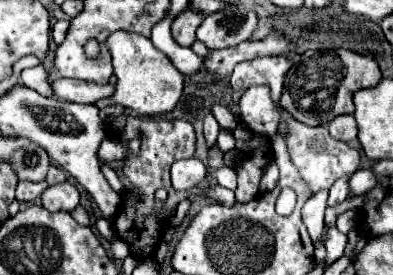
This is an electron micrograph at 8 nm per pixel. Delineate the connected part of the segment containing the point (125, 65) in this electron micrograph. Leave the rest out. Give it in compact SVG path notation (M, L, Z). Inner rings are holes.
M119 30L113 32L105 40L105 44L113 60L113 74L117 76L115 94L111 96L109 104L121 104L143 116L163 114L175 108L183 90L183 74L171 64L171 60L165 54L155 50L149 38Z

